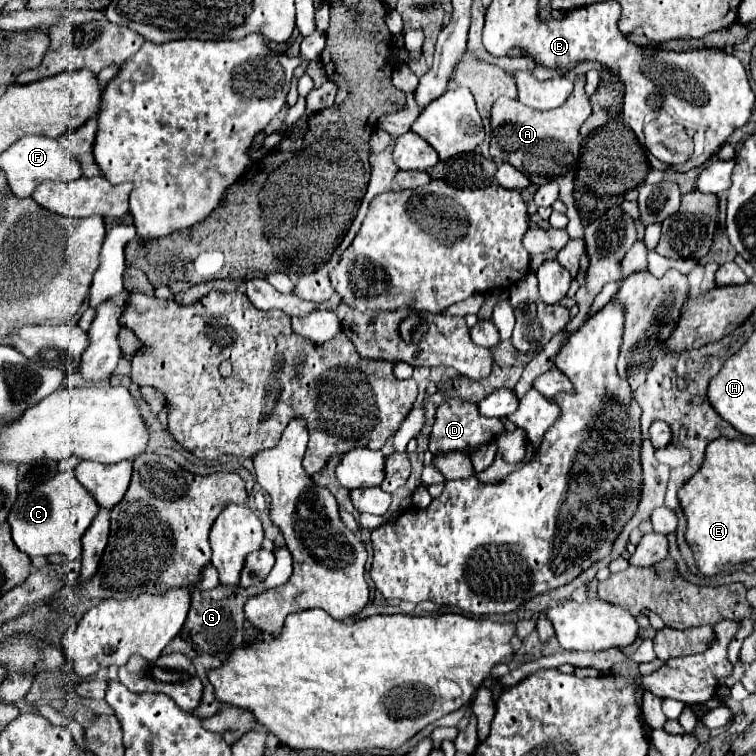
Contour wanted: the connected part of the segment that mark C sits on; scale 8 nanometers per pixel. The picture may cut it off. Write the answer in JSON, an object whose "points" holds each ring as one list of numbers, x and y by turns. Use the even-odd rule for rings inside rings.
{"points":[[60,471,54,479,34,487,28,493,20,493,8,515,8,523,12,527,12,539,16,547,28,557,60,553,66,559,78,559,82,553,80,539,98,515,98,511,100,505,78,483,76,475]]}

